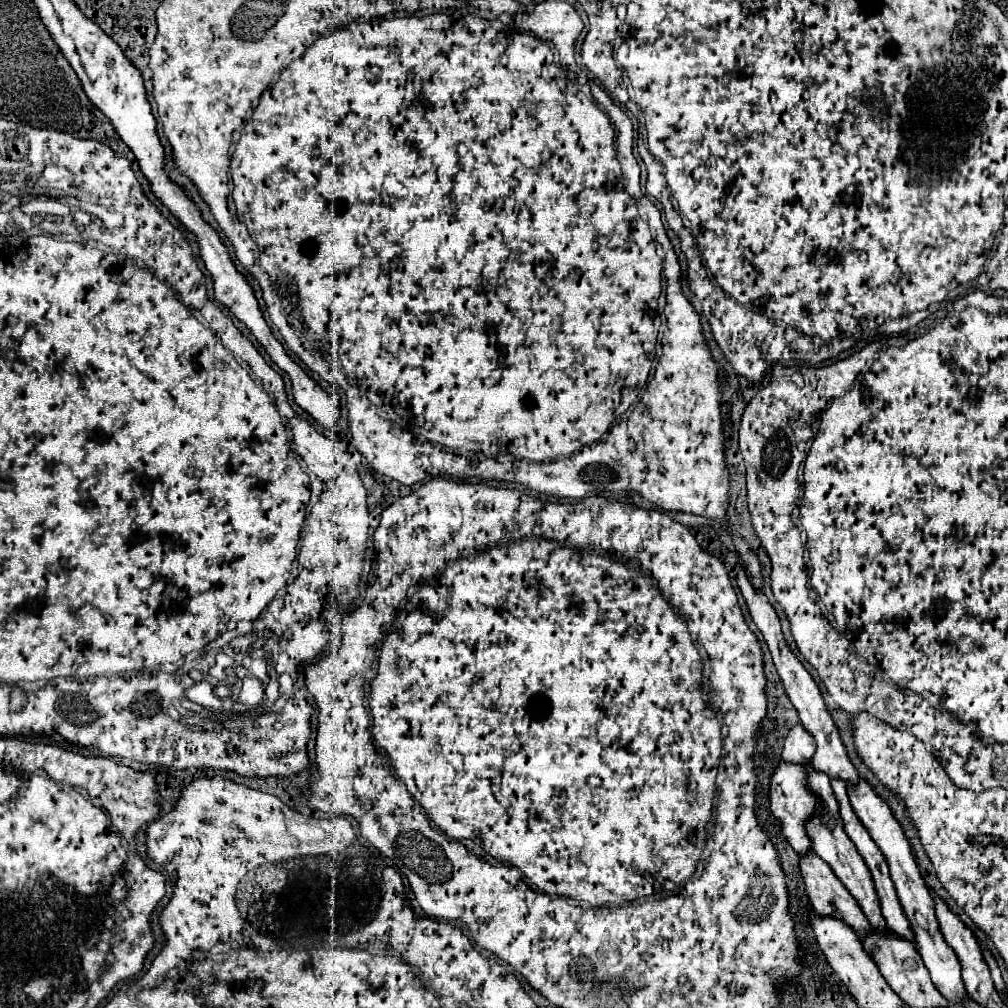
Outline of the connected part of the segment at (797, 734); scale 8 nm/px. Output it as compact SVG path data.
M793 726L785 738L783 744L783 760L793 764L803 764L815 754L815 740L809 732L803 730L803 726Z

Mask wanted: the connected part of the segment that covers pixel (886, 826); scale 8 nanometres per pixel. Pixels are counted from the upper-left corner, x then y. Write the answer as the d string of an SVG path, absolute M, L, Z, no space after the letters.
M859 778L857 784L849 784L847 786L847 794L851 800L851 806L855 810L855 814L859 816L859 820L863 822L863 826L867 828L869 836L873 838L873 842L879 846L879 850L883 852L887 864L889 864L889 872L891 872L891 880L895 884L901 908L911 924L911 930L915 934L915 946L917 952L921 954L933 984L939 988L939 992L947 998L947 1000L961 1000L963 996L967 996L965 988L963 988L963 980L961 980L961 972L959 972L959 960L955 956L955 952L949 948L949 944L943 940L943 934L939 930L937 918L935 918L935 908L933 908L933 896L927 890L927 884L919 872L919 866L911 854L911 846L909 840L903 834L901 824L897 822L893 810L889 808L889 804L873 790L873 786L865 780Z

